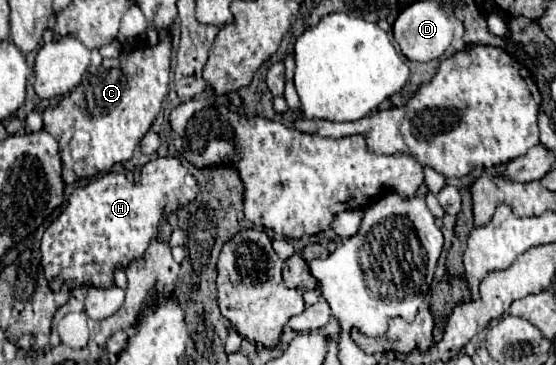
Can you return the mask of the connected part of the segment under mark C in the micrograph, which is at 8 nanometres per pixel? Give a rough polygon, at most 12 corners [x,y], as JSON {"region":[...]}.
{"region":[[171,38],[103,58],[43,110],[63,182],[127,162],[169,86]]}

